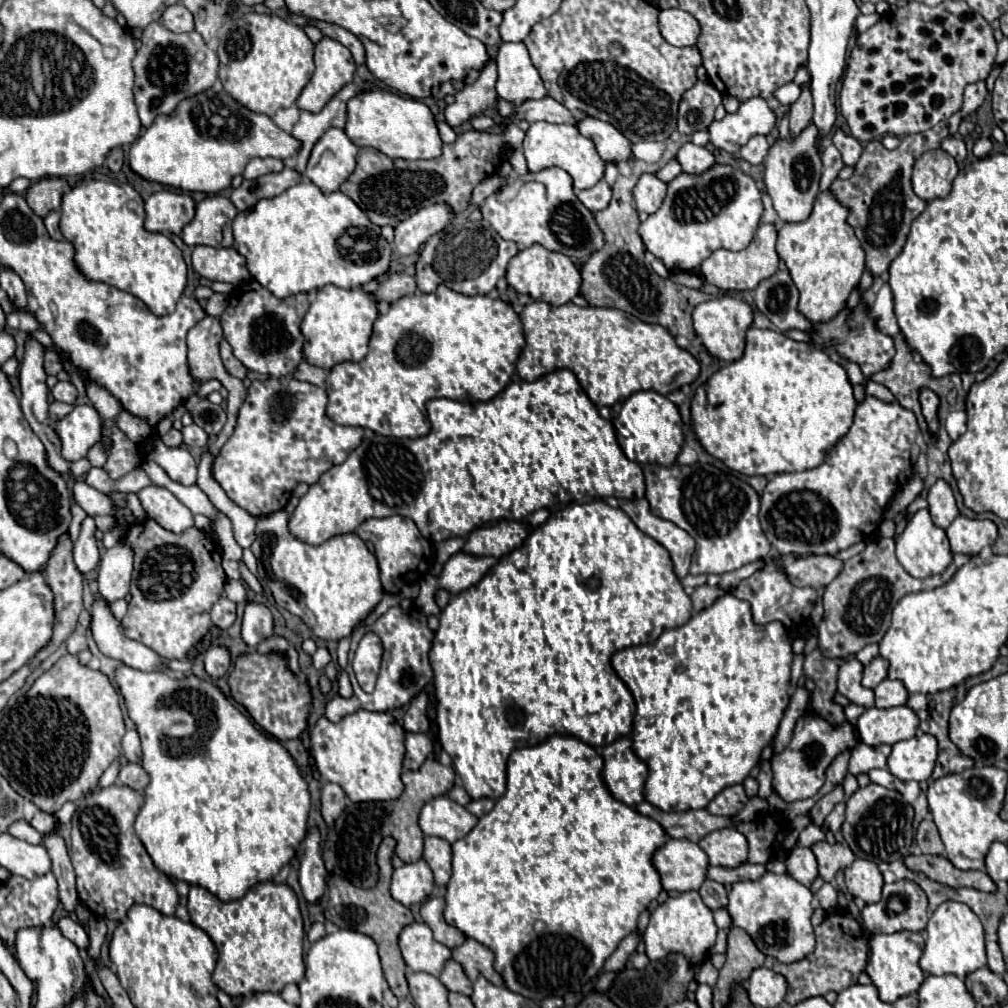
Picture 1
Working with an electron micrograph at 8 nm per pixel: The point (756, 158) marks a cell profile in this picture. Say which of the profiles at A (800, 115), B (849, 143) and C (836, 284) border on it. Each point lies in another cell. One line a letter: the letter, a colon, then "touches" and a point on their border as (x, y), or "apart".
A: apart
B: apart
C: apart

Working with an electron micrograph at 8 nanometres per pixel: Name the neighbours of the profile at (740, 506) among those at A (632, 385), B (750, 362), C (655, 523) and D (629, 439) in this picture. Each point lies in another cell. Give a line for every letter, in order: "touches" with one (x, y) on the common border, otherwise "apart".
A: apart
B: touches (732, 471)
C: touches (676, 526)
D: touches (659, 464)

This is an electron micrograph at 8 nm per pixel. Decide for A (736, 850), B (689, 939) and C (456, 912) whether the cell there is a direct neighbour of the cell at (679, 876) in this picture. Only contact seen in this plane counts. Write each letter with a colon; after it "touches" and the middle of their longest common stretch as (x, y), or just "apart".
A: touches (704, 852)
B: touches (687, 890)
C: touches (654, 865)

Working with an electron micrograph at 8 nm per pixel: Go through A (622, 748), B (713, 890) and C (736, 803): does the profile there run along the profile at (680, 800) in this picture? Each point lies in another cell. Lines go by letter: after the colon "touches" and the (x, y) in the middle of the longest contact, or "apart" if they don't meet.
A: touches (642, 762)
B: apart
C: touches (722, 790)

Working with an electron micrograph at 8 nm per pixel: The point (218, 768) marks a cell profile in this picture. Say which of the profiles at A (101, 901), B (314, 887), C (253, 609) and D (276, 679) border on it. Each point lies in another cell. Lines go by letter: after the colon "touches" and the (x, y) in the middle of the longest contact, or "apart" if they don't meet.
A: touches (146, 848)
B: touches (305, 838)
C: apart
D: touches (272, 736)

